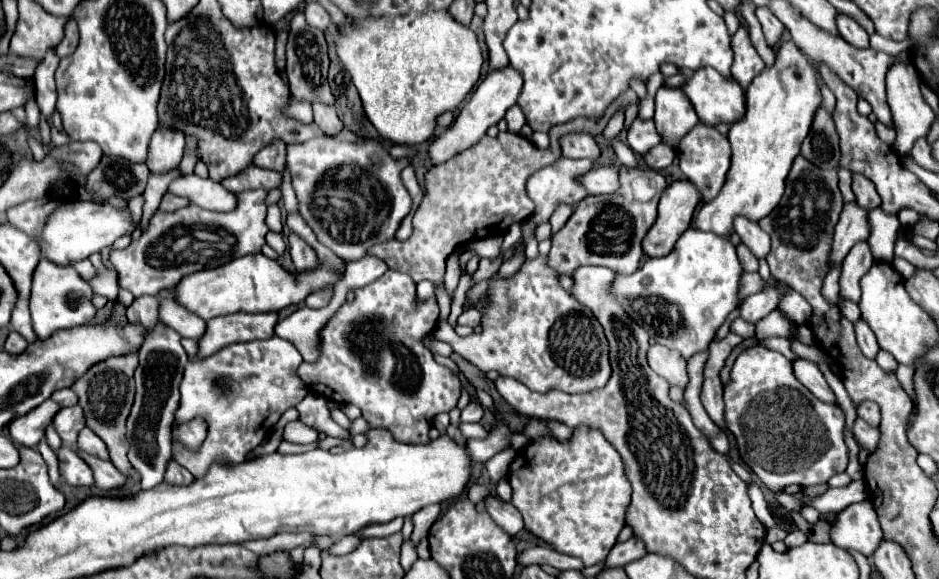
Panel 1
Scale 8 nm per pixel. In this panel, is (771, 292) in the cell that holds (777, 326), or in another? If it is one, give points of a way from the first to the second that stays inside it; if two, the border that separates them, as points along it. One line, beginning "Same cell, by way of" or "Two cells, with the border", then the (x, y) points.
Two cells, with the border (756, 325), (763, 318), (765, 318), (765, 316), (768, 316), (770, 313), (773, 313), (773, 310), (779, 308)

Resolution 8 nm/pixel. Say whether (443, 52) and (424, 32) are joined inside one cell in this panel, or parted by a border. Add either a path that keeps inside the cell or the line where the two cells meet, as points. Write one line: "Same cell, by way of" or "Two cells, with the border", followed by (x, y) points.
Same cell, by way of (431, 44)

